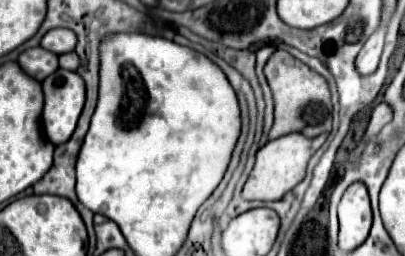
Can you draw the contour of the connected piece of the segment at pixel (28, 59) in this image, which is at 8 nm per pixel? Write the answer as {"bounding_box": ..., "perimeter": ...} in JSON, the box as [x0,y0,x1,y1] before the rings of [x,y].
{"bounding_box":[18,47,58,81],"perimeter":[[[34,47],[20,53],[18,63],[30,77],[44,81],[50,73],[58,69],[58,55],[52,51],[46,51],[44,47]]]}

